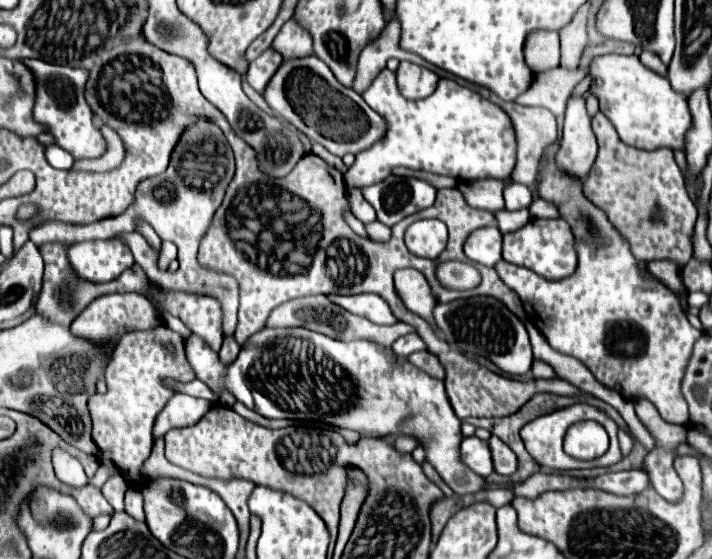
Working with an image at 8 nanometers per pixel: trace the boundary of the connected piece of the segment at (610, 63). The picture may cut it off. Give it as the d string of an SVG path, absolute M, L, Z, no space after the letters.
M621 54L593 58L589 76L589 92L599 100L599 110L611 120L625 144L641 150L657 150L663 146L683 150L685 132L691 128L691 112L687 98L675 92L667 78L645 68L637 56Z

